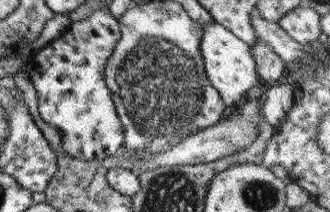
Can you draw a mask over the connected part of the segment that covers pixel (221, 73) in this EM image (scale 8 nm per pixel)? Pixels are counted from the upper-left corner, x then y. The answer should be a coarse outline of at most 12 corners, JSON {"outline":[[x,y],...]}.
{"outline":[[223,25],[202,27],[204,73],[224,105],[257,83],[248,45]]}

